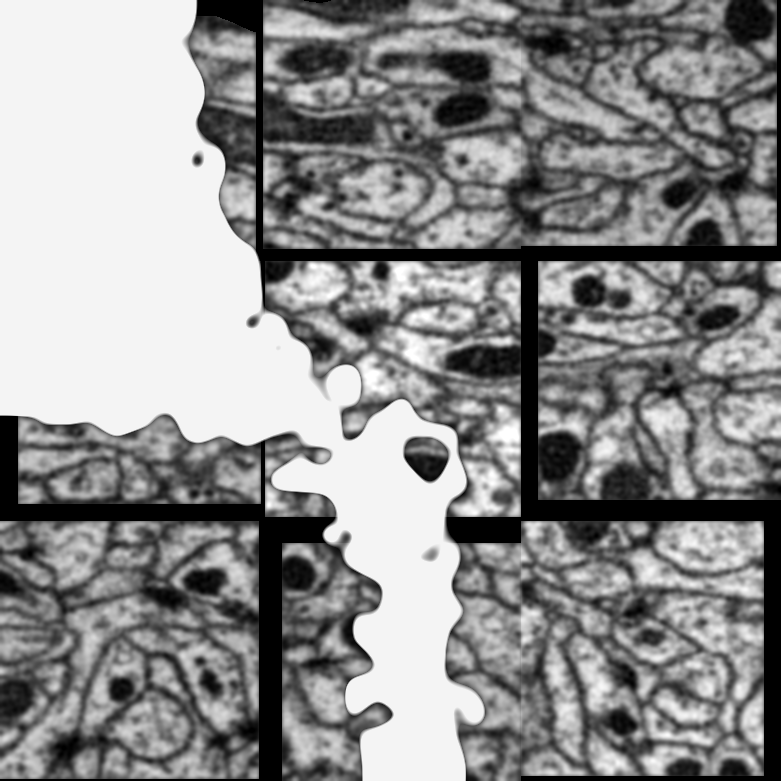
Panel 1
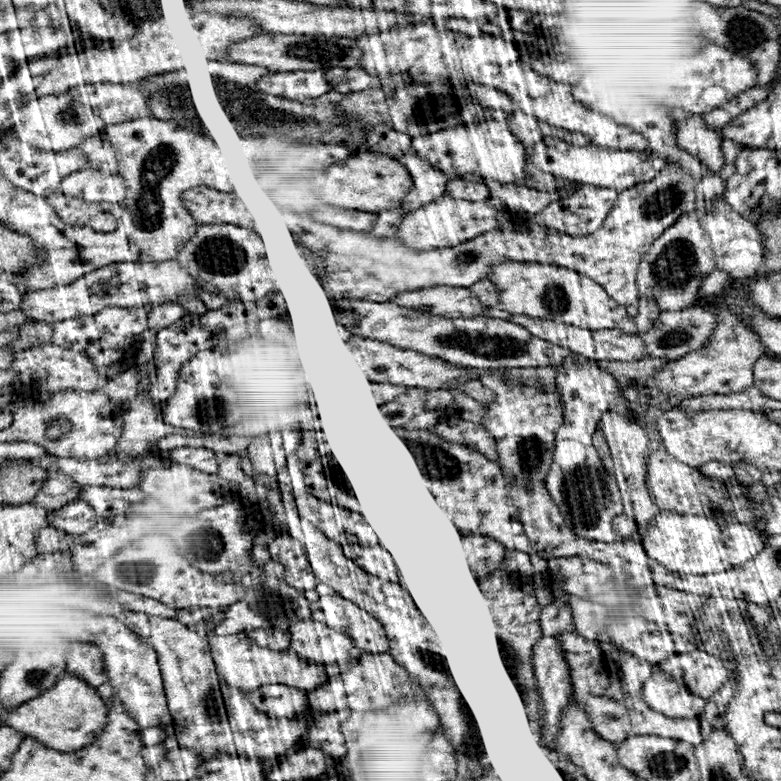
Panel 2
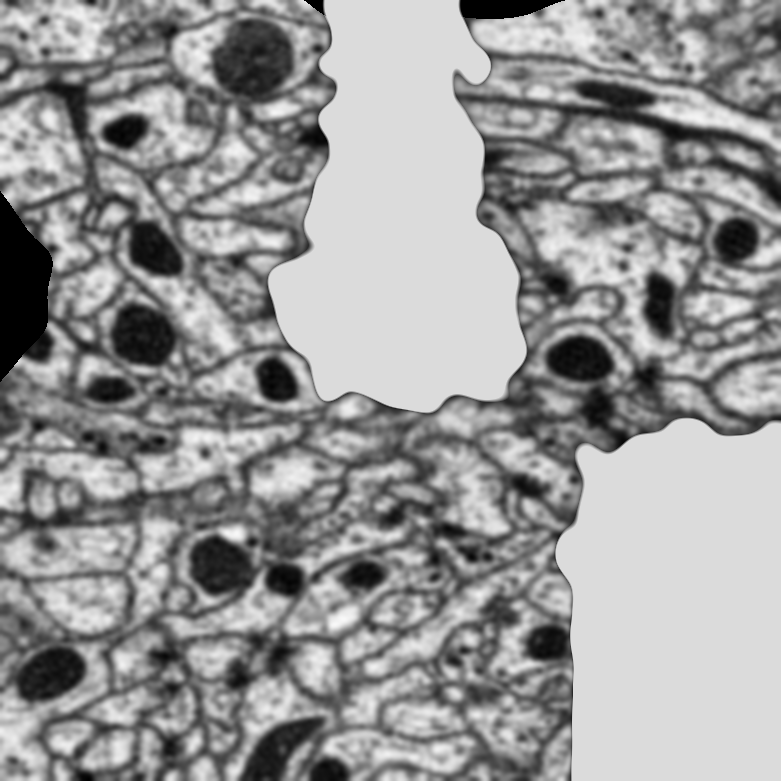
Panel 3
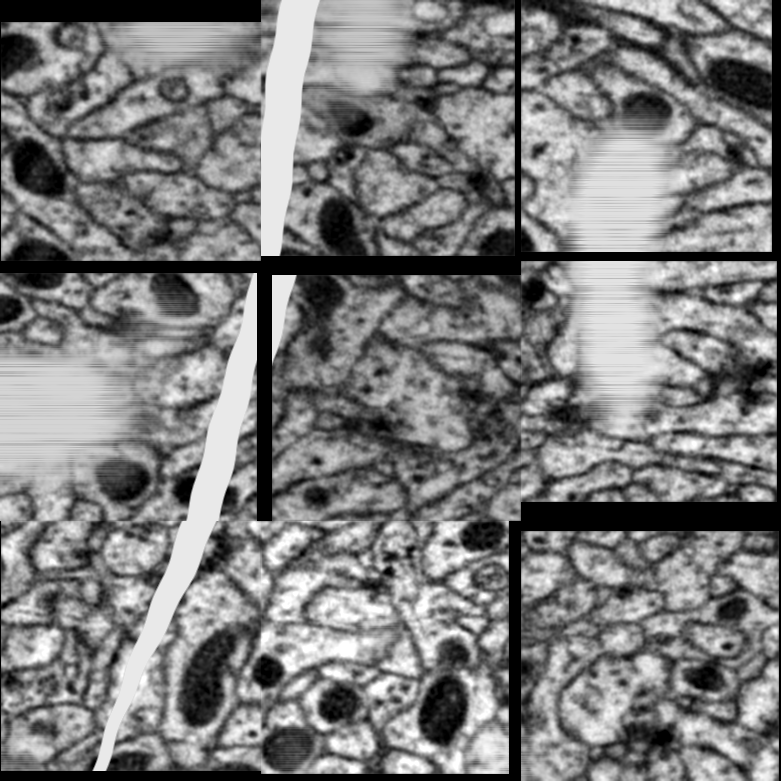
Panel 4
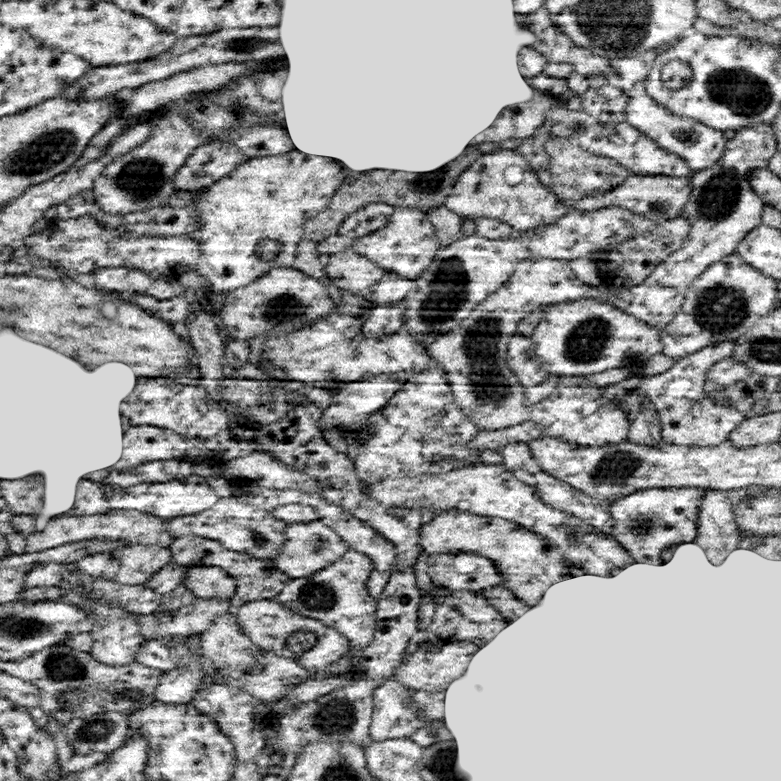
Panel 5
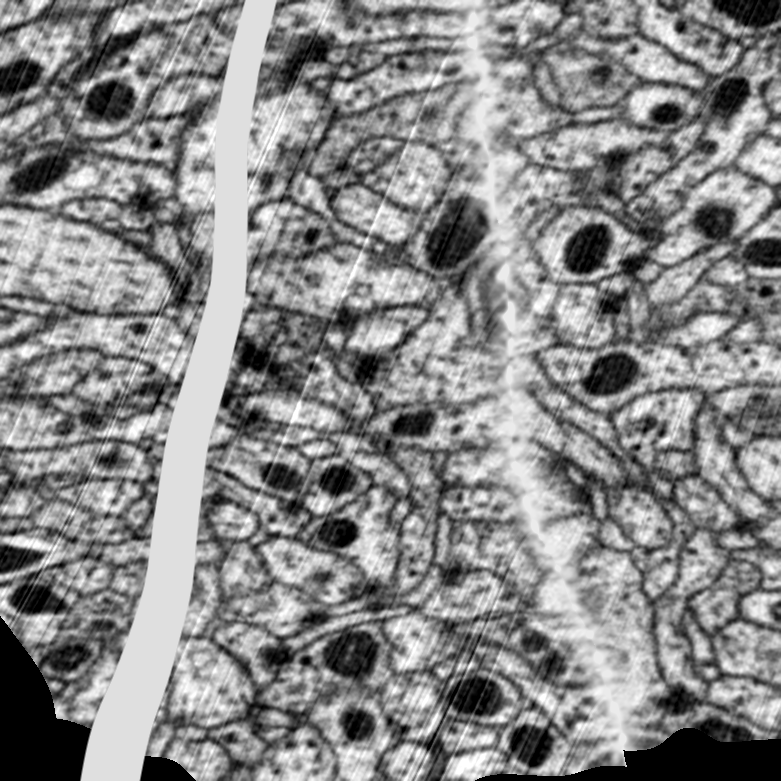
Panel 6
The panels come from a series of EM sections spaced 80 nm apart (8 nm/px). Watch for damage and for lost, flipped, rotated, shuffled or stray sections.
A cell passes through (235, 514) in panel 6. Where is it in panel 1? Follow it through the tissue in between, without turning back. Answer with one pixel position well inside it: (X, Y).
(143, 529)

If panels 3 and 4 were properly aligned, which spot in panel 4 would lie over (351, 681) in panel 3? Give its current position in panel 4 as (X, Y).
(281, 579)

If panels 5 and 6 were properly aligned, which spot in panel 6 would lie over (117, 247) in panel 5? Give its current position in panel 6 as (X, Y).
(84, 176)

